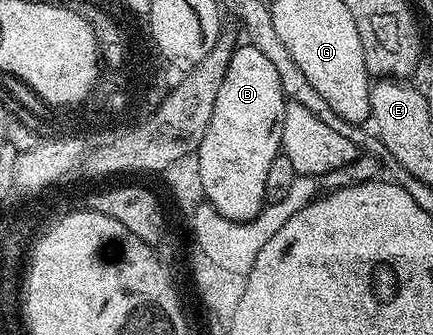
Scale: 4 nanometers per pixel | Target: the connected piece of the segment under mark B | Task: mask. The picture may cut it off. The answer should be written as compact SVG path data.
M239 45L228 64L228 72L224 72L212 120L196 151L196 182L201 193L230 222L252 220L267 203L264 180L272 160L282 149L287 101L271 61L258 48Z

